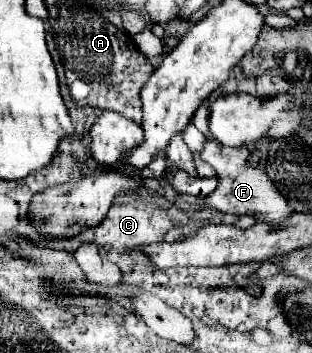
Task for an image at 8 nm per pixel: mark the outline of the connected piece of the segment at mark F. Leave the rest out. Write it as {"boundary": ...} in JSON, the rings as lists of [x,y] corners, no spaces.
{"boundary":[[[207,139],[201,149],[201,159],[209,163],[219,179],[217,188],[207,197],[207,203],[219,211],[231,213],[231,215],[255,215],[261,223],[281,223],[285,221],[293,211],[287,207],[285,197],[277,191],[273,181],[267,177],[265,169],[259,165],[249,163],[251,151],[247,147],[225,147],[221,143],[215,143],[213,139]]]}

